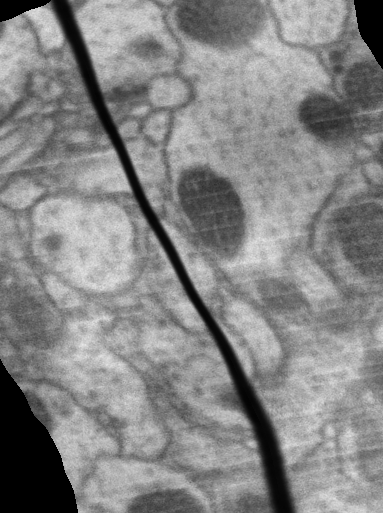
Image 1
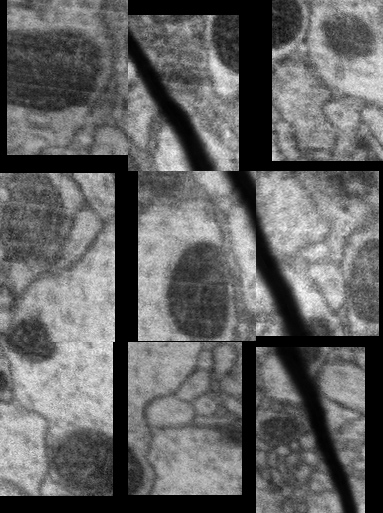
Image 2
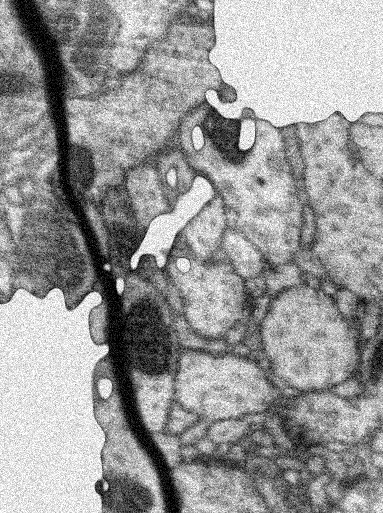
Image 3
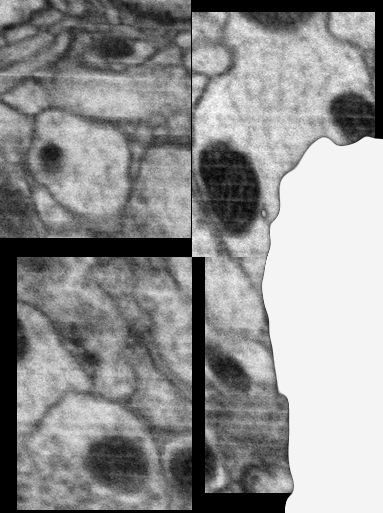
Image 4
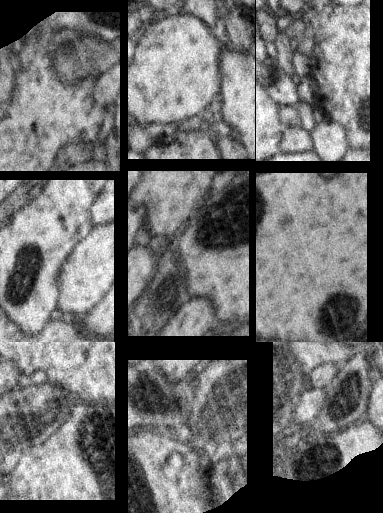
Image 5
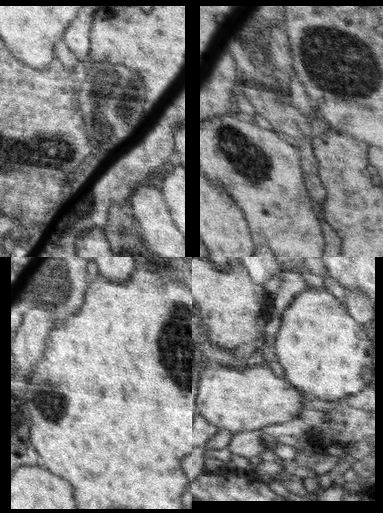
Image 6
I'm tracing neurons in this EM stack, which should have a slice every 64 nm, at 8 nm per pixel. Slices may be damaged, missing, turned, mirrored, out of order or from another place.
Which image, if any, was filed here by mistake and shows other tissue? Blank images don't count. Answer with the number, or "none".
none

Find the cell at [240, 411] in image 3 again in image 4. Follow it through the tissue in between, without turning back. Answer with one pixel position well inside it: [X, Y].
[109, 94]

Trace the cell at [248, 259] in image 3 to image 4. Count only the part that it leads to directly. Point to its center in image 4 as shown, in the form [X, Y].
[187, 275]

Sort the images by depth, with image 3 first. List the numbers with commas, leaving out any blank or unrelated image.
3, 6, 5, 1, 4, 2

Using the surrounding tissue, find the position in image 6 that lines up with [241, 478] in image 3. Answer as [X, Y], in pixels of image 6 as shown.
[261, 489]

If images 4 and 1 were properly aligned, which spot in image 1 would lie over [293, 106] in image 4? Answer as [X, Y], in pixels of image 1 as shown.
[261, 122]

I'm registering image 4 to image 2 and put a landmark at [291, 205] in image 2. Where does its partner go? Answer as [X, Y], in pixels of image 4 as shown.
[123, 299]

